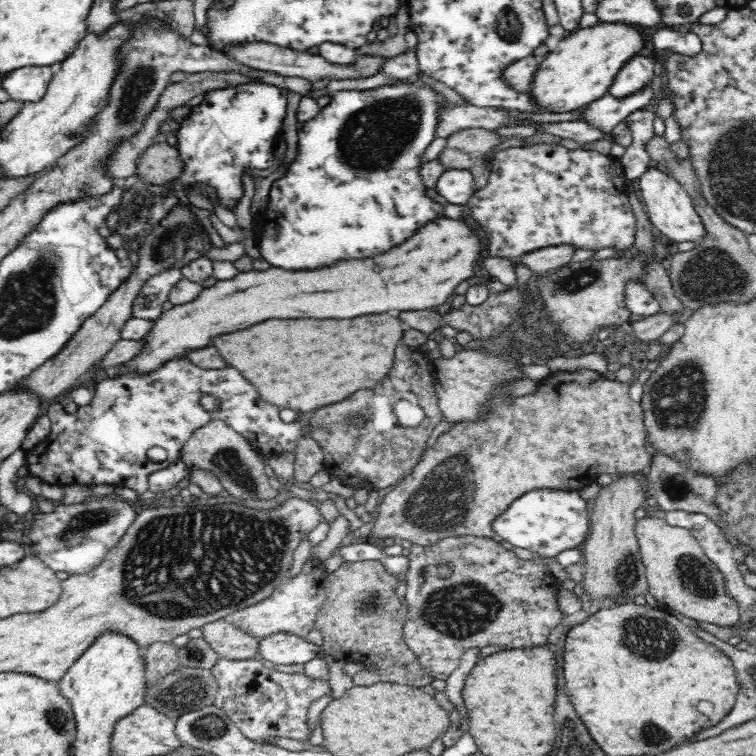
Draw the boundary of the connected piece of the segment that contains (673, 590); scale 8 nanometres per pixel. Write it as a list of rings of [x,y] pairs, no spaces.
[[[646,516],[637,520],[635,535],[645,566],[648,590],[658,603],[664,605],[670,612],[675,610],[688,618],[718,626],[734,626],[739,622],[742,616],[739,613],[737,602],[726,594],[723,572],[705,555],[700,543],[688,529],[670,526],[662,518]]]

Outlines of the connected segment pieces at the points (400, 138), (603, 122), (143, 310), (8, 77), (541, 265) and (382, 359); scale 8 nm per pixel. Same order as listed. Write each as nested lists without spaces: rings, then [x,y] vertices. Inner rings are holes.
[[[417,77],[405,79],[400,84],[388,83],[371,90],[341,90],[332,94],[328,105],[320,108],[320,112],[307,120],[297,132],[297,156],[288,166],[283,177],[276,179],[270,188],[268,204],[253,218],[253,232],[258,242],[261,258],[270,262],[270,266],[286,268],[286,270],[316,270],[330,266],[338,260],[356,260],[356,258],[370,258],[372,254],[384,252],[390,248],[402,245],[408,238],[415,236],[426,224],[442,217],[444,205],[426,195],[427,186],[422,183],[420,166],[422,154],[436,138],[436,126],[440,112],[448,106],[448,101],[442,94],[420,81]]]
[[[651,82],[626,98],[614,98],[606,94],[585,106],[581,121],[599,128],[605,134],[605,139],[612,141],[610,132],[614,130],[614,126],[620,124],[634,110],[643,109],[650,100],[652,100]]]
[[[175,268],[151,276],[133,302],[132,317],[156,320],[162,314],[162,304],[169,300],[170,292],[184,277],[181,269]]]
[[[48,66],[22,67],[5,75],[2,88],[8,92],[10,100],[38,102],[46,94],[52,76]]]
[[[567,245],[540,248],[530,254],[520,256],[516,263],[528,266],[536,276],[542,272],[556,271],[558,268],[570,264],[575,251],[576,247]]]
[[[366,314],[350,320],[272,320],[250,326],[248,330],[238,330],[234,334],[221,334],[212,338],[212,344],[220,352],[225,365],[240,370],[244,378],[248,378],[260,397],[281,409],[301,410],[304,415],[328,406],[332,402],[340,402],[350,398],[354,392],[362,388],[372,388],[390,372],[394,364],[394,348],[406,326],[400,324],[400,318],[388,314]]]

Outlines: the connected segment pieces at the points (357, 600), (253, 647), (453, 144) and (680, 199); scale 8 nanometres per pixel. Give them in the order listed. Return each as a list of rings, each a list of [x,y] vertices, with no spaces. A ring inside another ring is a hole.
[[[379,560],[344,561],[338,569],[324,578],[327,597],[315,620],[315,627],[320,630],[323,640],[323,645],[319,647],[319,654],[322,656],[321,653],[325,652],[325,655],[346,663],[360,661],[368,666],[372,664],[373,670],[363,669],[353,676],[353,683],[356,686],[391,682],[420,688],[428,686],[433,680],[404,640],[402,630],[407,620],[407,606],[402,604],[396,594],[397,586],[399,586],[397,577],[390,574]]]
[[[227,619],[209,622],[201,630],[203,639],[219,657],[241,661],[259,656],[260,640]]]
[[[464,128],[450,134],[438,161],[447,169],[466,169],[472,173],[474,188],[484,188],[490,176],[494,152],[507,138],[482,128]]]
[[[651,163],[646,172],[636,182],[641,190],[641,200],[644,203],[649,221],[656,227],[667,243],[694,242],[701,245],[705,240],[706,229],[702,218],[696,212],[692,197],[688,191],[673,177],[658,169],[658,165]]]

